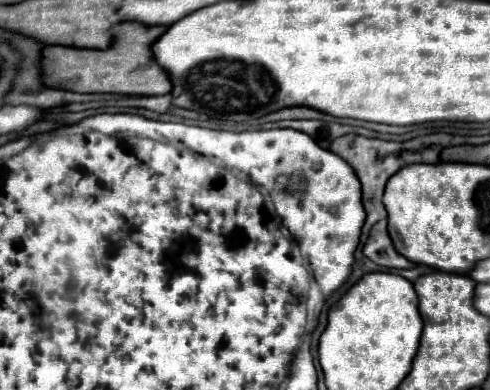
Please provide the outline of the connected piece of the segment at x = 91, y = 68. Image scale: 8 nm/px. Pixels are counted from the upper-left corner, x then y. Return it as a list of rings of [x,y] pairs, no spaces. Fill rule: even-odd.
[[[125,21],[115,27],[115,43],[109,49],[77,49],[51,45],[43,49],[43,83],[75,93],[123,93],[123,95],[167,95],[171,93],[169,73],[151,55],[153,39],[167,27]]]

